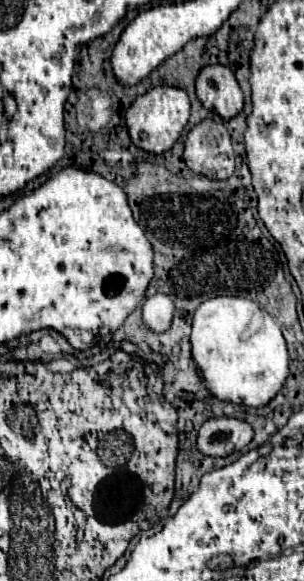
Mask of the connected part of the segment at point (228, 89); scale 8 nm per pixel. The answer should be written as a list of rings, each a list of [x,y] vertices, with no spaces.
[[[206,65],[196,77],[196,95],[200,103],[218,113],[222,119],[230,119],[242,111],[244,95],[234,73],[224,65]]]

